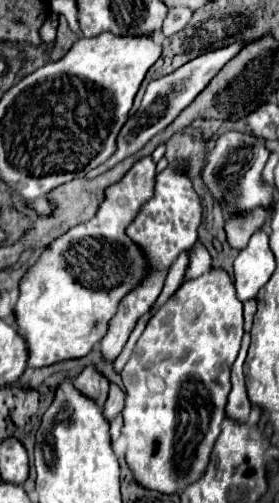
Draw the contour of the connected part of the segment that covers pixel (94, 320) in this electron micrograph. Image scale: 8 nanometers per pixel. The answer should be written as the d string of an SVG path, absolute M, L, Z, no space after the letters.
M142 158L118 184L106 188L106 200L102 202L96 216L56 238L48 246L48 250L42 252L38 264L32 266L22 278L16 304L16 330L20 332L20 336L26 338L26 344L30 348L30 358L27 360L30 368L44 368L56 362L84 358L102 340L102 336L106 336L108 324L118 310L122 296L126 296L126 292L132 292L138 286L138 280L146 276L146 260L142 260L142 252L138 252L138 246L126 236L126 228L134 220L134 216L138 216L142 204L150 200L150 196L154 196L154 178L156 164L152 162L152 158Z

